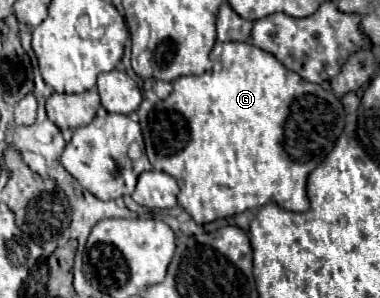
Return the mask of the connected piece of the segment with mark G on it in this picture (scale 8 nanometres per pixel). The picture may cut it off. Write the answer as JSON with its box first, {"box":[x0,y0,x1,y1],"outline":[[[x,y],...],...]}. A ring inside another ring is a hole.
{"box":[144,42,344,224],"outline":[[[216,42],[210,58],[214,62],[214,68],[210,72],[204,72],[202,76],[182,76],[182,78],[174,80],[172,82],[174,84],[172,94],[154,106],[154,110],[150,114],[152,128],[150,128],[150,124],[144,128],[146,152],[148,152],[152,168],[162,170],[162,172],[176,178],[176,182],[180,186],[178,204],[194,218],[196,224],[206,224],[206,222],[212,222],[218,218],[234,216],[234,214],[240,214],[244,210],[260,208],[260,206],[270,204],[270,202],[276,202],[278,206],[282,206],[284,210],[290,210],[290,212],[306,212],[310,208],[310,200],[306,196],[308,174],[334,148],[334,142],[338,140],[338,136],[342,134],[342,128],[344,128],[344,110],[342,110],[340,98],[336,98],[330,90],[324,90],[320,84],[306,82],[304,78],[300,78],[292,70],[286,70],[282,66],[282,62],[278,62],[270,52],[264,52],[264,50],[260,50],[248,42]]]}

